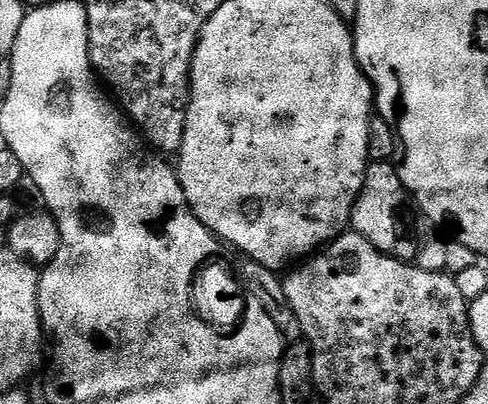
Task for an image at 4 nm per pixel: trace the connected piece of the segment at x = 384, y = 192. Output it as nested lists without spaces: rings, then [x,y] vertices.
[[[371,161],[367,167],[365,183],[355,200],[351,212],[350,228],[357,235],[369,239],[377,251],[398,261],[414,262],[419,253],[421,237],[415,234],[417,209],[405,183],[401,183],[398,168],[391,161]]]

